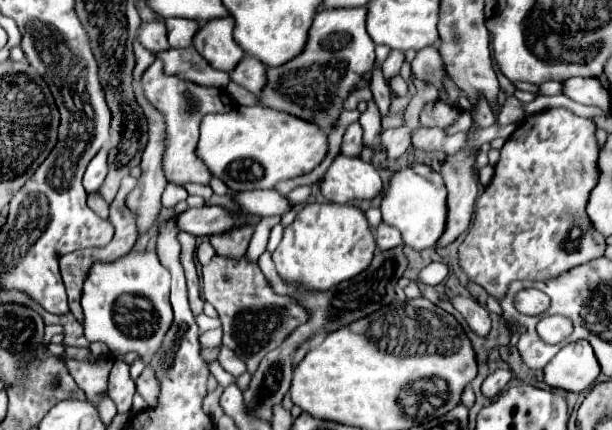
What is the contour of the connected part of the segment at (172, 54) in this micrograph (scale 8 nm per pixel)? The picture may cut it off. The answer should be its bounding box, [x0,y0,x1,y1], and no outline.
[155,47,229,89]

